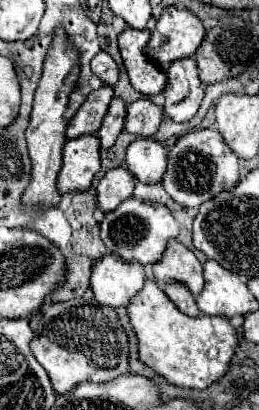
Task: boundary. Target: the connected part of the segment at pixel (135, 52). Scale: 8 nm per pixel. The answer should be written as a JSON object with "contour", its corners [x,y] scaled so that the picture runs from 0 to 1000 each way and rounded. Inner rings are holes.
{"contour":[[[483,68],[459,83],[459,122],[514,215],[560,234],[598,234],[629,224],[645,185],[622,166],[606,166],[606,156],[575,146],[575,137],[560,137],[575,88],[583,78],[568,68],[560,73]]]}

